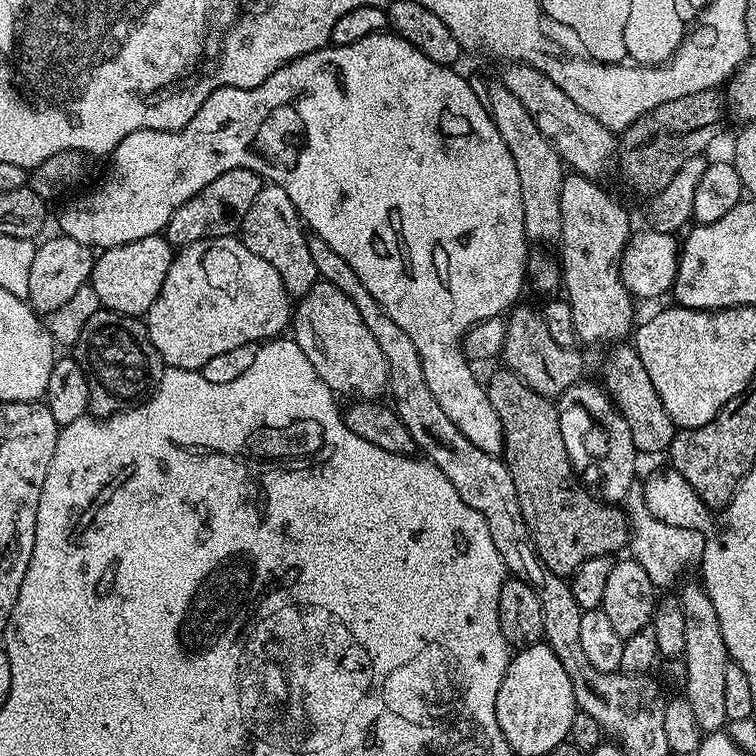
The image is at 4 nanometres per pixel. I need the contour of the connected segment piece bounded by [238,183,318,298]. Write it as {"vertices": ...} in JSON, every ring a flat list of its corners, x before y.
{"vertices":[[265,183,258,190,258,198,254,198,254,206,246,210,246,218,238,233,250,254,258,254,258,258,270,262,274,270,278,270,278,278,282,278,282,286,286,286,288,295,299,298,314,287,318,279,314,257,310,255,308,245,309,233,302,223,300,213,294,202,290,202,286,190,277,184]]}

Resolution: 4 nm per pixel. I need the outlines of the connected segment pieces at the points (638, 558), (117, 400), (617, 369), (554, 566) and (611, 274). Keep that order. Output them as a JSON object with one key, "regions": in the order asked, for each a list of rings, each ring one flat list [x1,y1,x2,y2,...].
{"regions":[[[633,481,630,490,627,491,624,512,629,520,629,557,642,566,655,586,662,588,683,568,699,563,705,550,705,535,698,530,686,530,664,524,654,517,645,502,644,484,641,481]],[[107,310,95,312,86,322,82,334,78,334,74,355,88,379,92,391,90,412,96,418,115,416,129,401,133,405,143,404,154,394,166,367,154,342,150,342,143,319]],[[628,342,617,343,609,352,612,353,604,364,602,384,630,430,632,445,640,454,667,453,678,429,670,414,666,414,666,406,662,406,662,398,658,398,658,390,654,390,654,382,650,382,650,374,646,374,646,366,642,366,642,358,638,358,635,347]],[[500,366,489,380,486,380,488,397,502,422,504,431,504,450,502,459,504,465,510,470,510,478,514,478,514,491,518,493,518,506,522,506,522,518,526,518,526,526,532,535,532,545,536,547,536,553,540,555,540,561,553,576,561,578,571,577,582,562,586,562,588,552,574,552,568,544,568,538,564,542,564,502,568,494,578,494,578,486,582,483,577,469,572,467,572,459,566,454,566,442,562,442,562,426,557,405,549,397,538,394,522,378,518,378,507,368]],[[579,174,565,175,562,182,562,230,559,243,564,244,564,260,562,256,562,288,566,293,566,299,570,310,574,310,574,326,576,339,583,344,608,344,615,345,623,341,624,336,633,331,632,304,634,297,620,277,620,256,624,247,634,235,634,227,628,221,628,212,615,200,608,196,604,188,599,188,597,181,590,176]]]}

